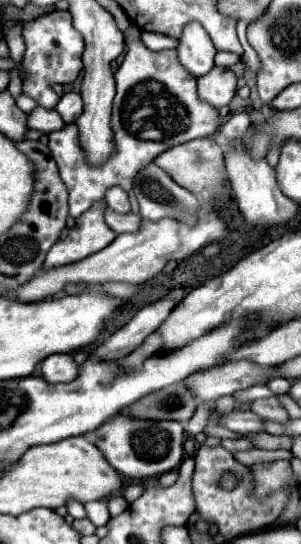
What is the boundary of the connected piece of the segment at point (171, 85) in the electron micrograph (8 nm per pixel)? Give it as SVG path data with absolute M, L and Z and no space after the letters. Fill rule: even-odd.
M133 35L127 37L127 45L127 55L115 73L117 95L113 101L111 129L117 151L111 153L111 157L101 165L89 165L79 145L79 129L75 123L65 125L61 131L49 133L51 155L57 161L63 183L71 191L71 217L79 217L93 203L101 201L109 187L117 185L129 191L133 187L137 171L151 163L159 153L191 139L209 137L221 125L217 109L197 99L197 79L189 75L189 71L185 71L185 67L179 63L177 51L151 51ZM151 129L161 133L159 141L151 137Z

